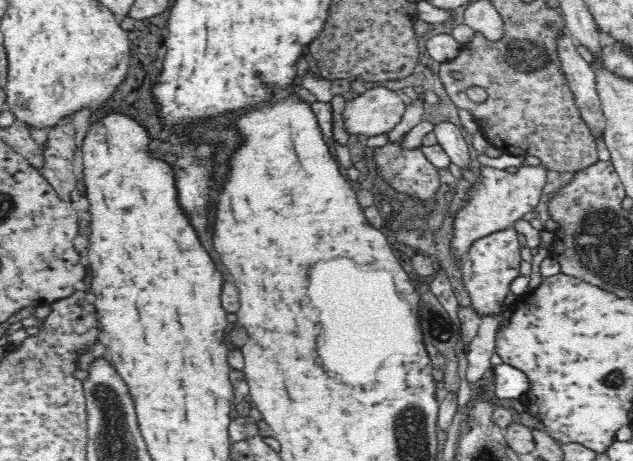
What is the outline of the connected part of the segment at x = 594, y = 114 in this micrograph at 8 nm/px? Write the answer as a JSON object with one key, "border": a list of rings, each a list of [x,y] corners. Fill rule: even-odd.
{"border":[[[565,32],[556,39],[556,50],[578,112],[590,128],[592,136],[597,138],[605,130],[605,117],[596,90],[596,75],[590,64],[579,55],[575,44],[572,37]]]}

